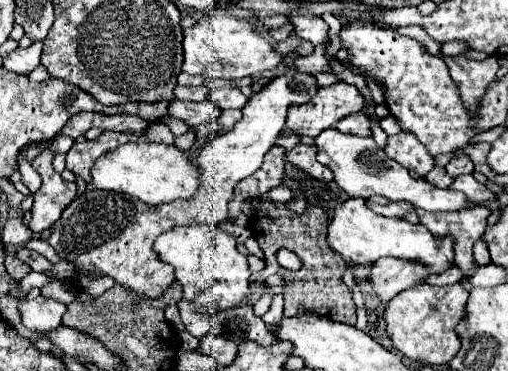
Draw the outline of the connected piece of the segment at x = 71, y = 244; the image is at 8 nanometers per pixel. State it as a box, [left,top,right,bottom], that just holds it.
[47,69,319,299]

